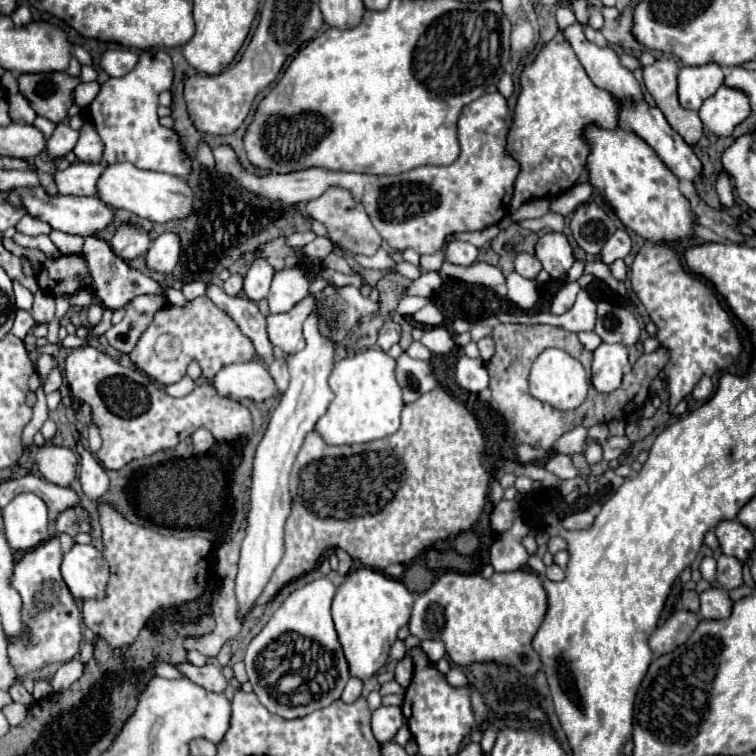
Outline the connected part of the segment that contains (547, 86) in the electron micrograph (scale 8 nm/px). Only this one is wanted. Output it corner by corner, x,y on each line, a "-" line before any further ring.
562,26
558,34
542,46
538,56
532,64
526,64
520,74
520,94
514,108
514,120
506,138
506,150
510,156
520,164
520,174
514,182
514,196
510,200
510,212
514,214
524,202
532,198
554,198
574,186
580,172
586,168
586,156
590,148
586,146
582,132
588,124
600,124
602,128
616,128
618,126
618,110
620,104
602,88
596,88
588,74
584,72
582,64
578,62
572,46
566,38
562,38

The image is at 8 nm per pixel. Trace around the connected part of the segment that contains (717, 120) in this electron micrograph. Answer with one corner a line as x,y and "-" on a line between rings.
720,86
698,110
702,124
718,138
726,138
750,114
748,96
740,90

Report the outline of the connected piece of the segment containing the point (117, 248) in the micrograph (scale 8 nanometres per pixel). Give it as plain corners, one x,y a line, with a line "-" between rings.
122,224
120,228
116,228
114,238
110,240
112,252
124,262
130,262
130,260
144,256
148,252
148,246
150,246
148,234
138,230
132,224

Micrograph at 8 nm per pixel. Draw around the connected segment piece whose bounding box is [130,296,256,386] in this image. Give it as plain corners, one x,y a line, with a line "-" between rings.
206,296
188,302
186,308
166,306
154,316
154,322
144,332
136,348
130,352
130,360
152,380
168,386
176,384
184,374
190,360
198,360
202,374
212,380
214,374
236,362
248,362
256,356
252,342
240,332
236,322
214,306

